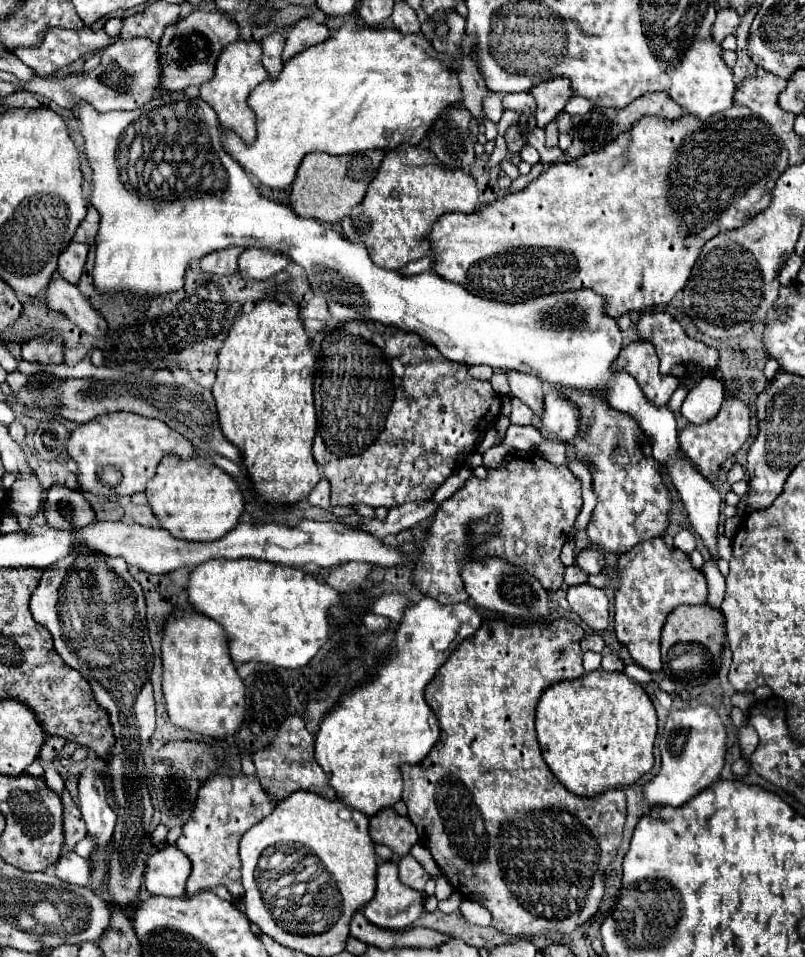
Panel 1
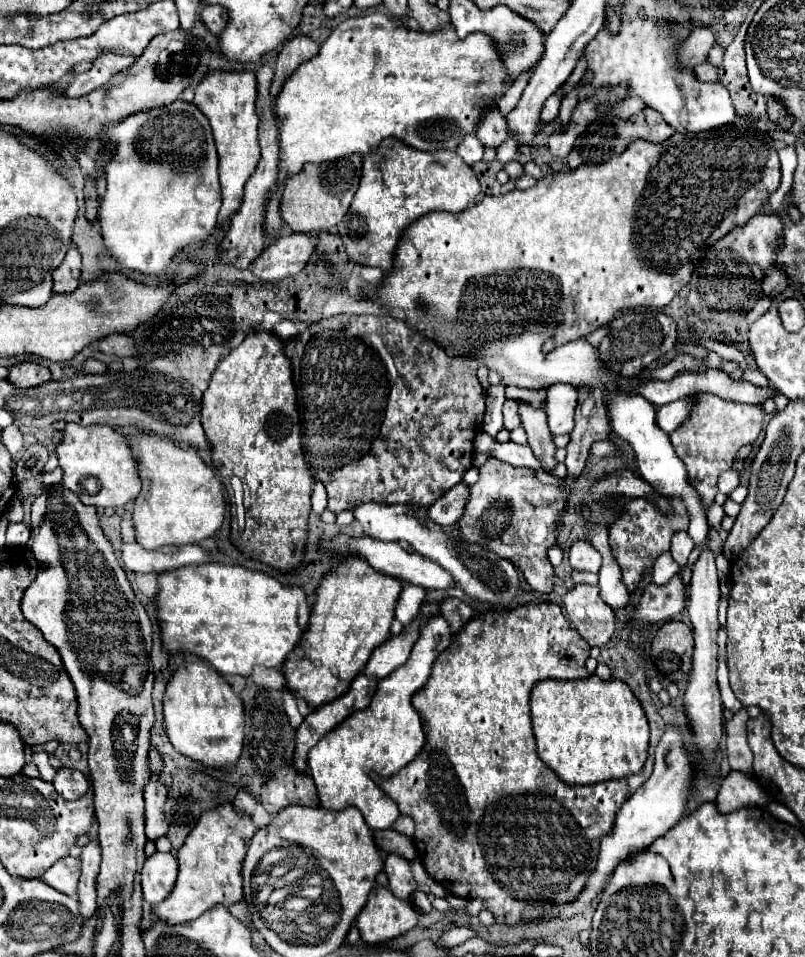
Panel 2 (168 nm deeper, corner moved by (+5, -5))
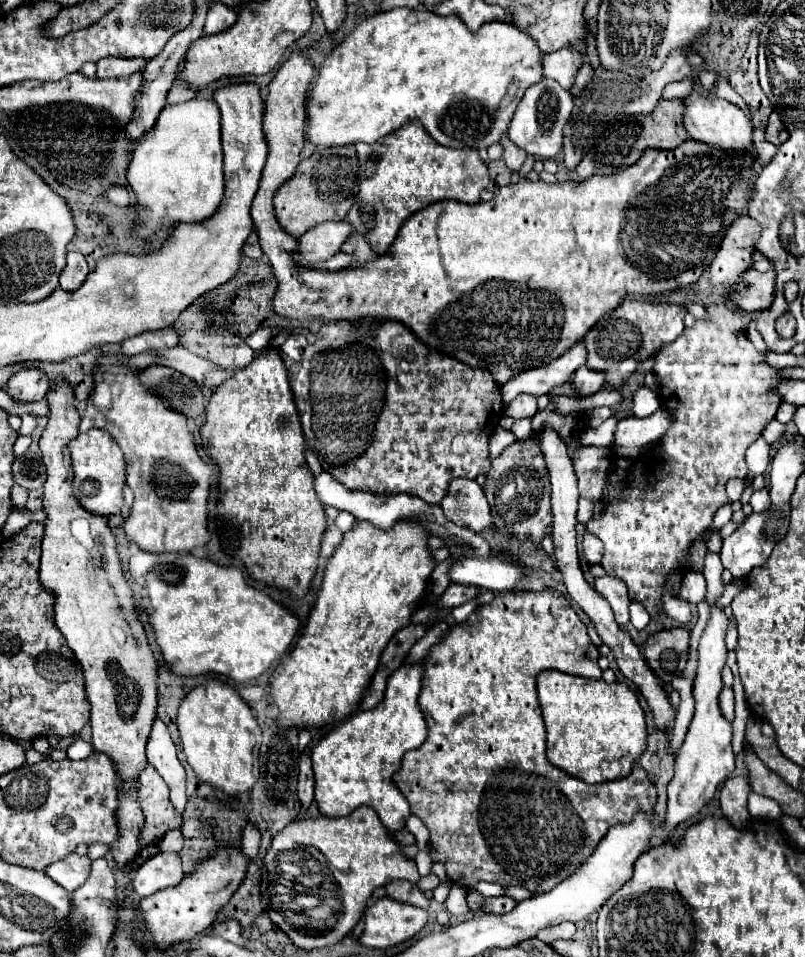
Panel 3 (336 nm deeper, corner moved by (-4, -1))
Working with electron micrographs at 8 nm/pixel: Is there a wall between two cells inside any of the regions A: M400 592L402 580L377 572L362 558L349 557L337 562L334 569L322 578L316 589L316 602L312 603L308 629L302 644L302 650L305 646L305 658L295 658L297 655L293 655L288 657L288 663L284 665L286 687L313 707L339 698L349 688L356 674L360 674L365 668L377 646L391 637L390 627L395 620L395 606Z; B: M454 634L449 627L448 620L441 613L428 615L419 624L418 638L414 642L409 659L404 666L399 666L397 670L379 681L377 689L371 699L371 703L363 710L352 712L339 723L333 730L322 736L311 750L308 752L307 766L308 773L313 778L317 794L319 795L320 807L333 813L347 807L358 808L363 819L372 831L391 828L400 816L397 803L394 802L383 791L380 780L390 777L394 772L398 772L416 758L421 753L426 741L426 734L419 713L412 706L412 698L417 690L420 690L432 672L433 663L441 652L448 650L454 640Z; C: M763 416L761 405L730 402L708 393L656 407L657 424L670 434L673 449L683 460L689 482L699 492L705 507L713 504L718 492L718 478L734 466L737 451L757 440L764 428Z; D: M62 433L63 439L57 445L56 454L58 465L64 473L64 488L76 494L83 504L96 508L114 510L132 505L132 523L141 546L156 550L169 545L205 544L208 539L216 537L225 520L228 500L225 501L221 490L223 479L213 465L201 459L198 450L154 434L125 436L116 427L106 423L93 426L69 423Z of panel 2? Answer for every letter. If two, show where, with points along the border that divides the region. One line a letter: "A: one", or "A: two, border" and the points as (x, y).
A: one
B: one
C: two, border (694, 399), (690, 415), (670, 435)
D: two, border (128, 436), (132, 452), (138, 460), (138, 476), (141, 482), (140, 492), (132, 505)

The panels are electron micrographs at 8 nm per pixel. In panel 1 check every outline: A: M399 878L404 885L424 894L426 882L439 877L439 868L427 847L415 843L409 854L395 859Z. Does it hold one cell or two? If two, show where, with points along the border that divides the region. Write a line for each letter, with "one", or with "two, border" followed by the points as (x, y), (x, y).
A: two, border (409, 853), (421, 866), (430, 878)

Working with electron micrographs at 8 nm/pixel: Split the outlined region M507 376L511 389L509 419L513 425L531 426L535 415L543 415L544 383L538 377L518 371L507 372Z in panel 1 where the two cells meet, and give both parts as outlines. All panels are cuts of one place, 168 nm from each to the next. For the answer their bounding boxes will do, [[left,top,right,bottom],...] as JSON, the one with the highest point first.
[[507,371,544,417],[509,398,535,426]]

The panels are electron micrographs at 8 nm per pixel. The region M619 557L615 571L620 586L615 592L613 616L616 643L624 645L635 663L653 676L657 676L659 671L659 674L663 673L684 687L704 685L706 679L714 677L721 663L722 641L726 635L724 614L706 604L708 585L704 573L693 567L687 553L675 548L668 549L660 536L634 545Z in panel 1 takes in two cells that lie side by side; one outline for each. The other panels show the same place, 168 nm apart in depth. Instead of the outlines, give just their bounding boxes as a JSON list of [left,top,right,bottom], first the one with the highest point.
[[613,537,708,676],[661,604,725,687]]

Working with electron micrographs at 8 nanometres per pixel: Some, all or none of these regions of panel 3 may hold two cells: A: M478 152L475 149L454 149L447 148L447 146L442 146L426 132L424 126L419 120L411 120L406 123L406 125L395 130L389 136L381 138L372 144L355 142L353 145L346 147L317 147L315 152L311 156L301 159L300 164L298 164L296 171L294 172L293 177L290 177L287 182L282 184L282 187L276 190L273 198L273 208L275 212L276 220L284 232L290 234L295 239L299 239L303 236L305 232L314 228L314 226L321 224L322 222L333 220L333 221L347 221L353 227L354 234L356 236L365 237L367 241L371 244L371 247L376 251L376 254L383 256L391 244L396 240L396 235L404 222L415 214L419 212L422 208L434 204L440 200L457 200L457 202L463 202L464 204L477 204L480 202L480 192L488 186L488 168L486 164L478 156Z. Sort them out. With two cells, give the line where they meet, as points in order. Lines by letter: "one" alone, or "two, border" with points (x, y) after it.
A: two, border (353, 144), (358, 160), (358, 190), (353, 203), (345, 215), (345, 220)

